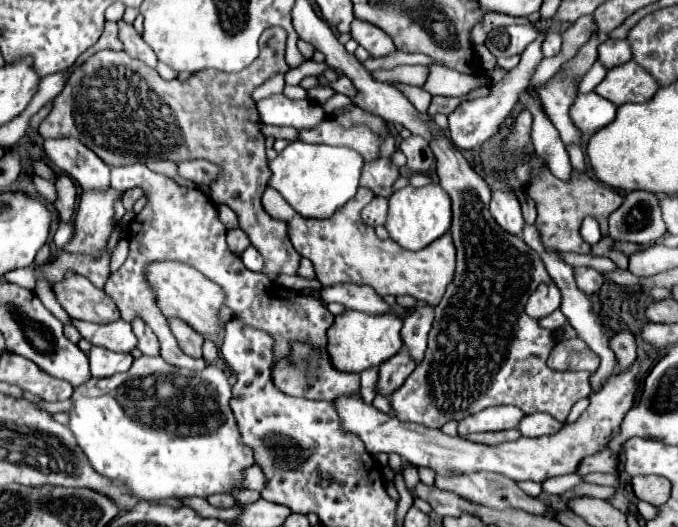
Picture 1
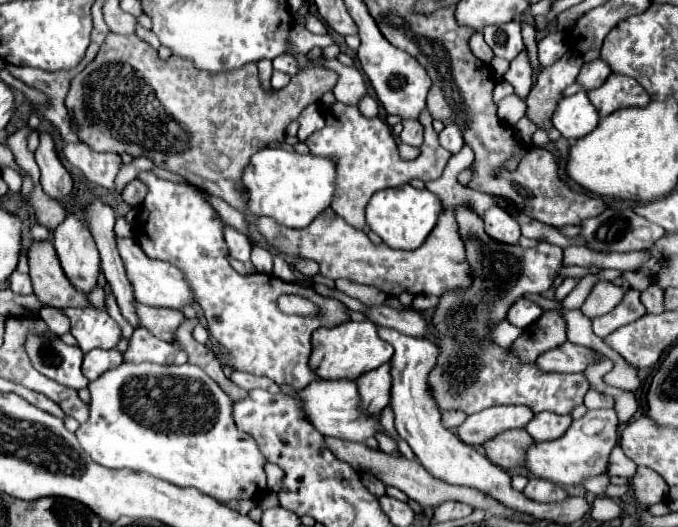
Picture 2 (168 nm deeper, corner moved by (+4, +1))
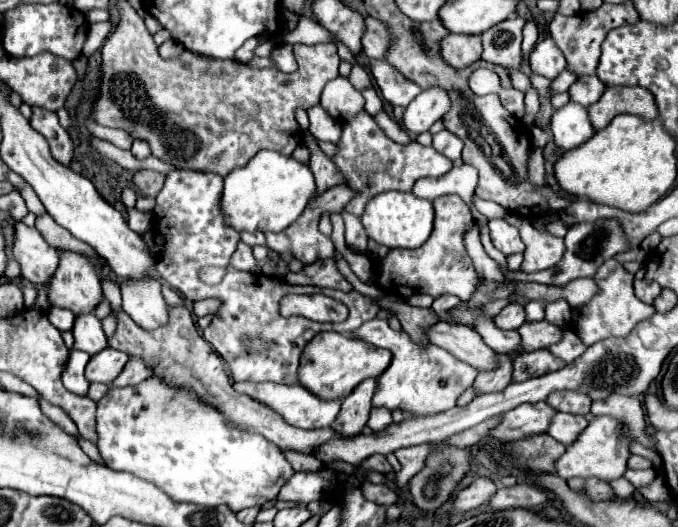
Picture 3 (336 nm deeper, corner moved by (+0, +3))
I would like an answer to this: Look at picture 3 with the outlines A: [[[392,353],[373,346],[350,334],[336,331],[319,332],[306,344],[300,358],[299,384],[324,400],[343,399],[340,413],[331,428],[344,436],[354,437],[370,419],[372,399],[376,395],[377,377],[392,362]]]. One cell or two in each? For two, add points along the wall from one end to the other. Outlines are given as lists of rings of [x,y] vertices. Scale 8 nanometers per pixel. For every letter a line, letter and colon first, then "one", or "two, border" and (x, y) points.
A: two, border (376, 378), (368, 377), (364, 379), (343, 399)

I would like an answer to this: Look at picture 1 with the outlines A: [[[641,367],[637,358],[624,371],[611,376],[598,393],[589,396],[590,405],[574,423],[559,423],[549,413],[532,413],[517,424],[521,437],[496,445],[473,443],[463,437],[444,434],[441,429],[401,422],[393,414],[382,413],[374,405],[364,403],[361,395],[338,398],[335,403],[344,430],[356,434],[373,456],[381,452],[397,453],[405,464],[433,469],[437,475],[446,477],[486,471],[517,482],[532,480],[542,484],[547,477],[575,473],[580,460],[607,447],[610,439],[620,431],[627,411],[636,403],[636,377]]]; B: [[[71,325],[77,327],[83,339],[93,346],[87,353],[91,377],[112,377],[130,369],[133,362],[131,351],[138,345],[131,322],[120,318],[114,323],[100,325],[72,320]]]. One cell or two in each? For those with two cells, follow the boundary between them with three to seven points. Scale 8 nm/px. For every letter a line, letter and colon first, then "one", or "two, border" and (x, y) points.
A: two, border (563, 424), (552, 434), (534, 437), (521, 436)
B: two, border (93, 346), (100, 345), (111, 350), (130, 353)

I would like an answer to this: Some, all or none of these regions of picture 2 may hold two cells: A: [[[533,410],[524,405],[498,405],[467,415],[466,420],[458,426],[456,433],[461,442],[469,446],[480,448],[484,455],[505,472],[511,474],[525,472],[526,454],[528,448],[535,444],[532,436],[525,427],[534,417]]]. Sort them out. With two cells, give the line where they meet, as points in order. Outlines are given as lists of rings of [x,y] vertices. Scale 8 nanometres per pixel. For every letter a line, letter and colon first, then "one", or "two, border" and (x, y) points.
A: two, border (524, 429), (521, 427), (507, 429), (491, 437), (481, 447)

